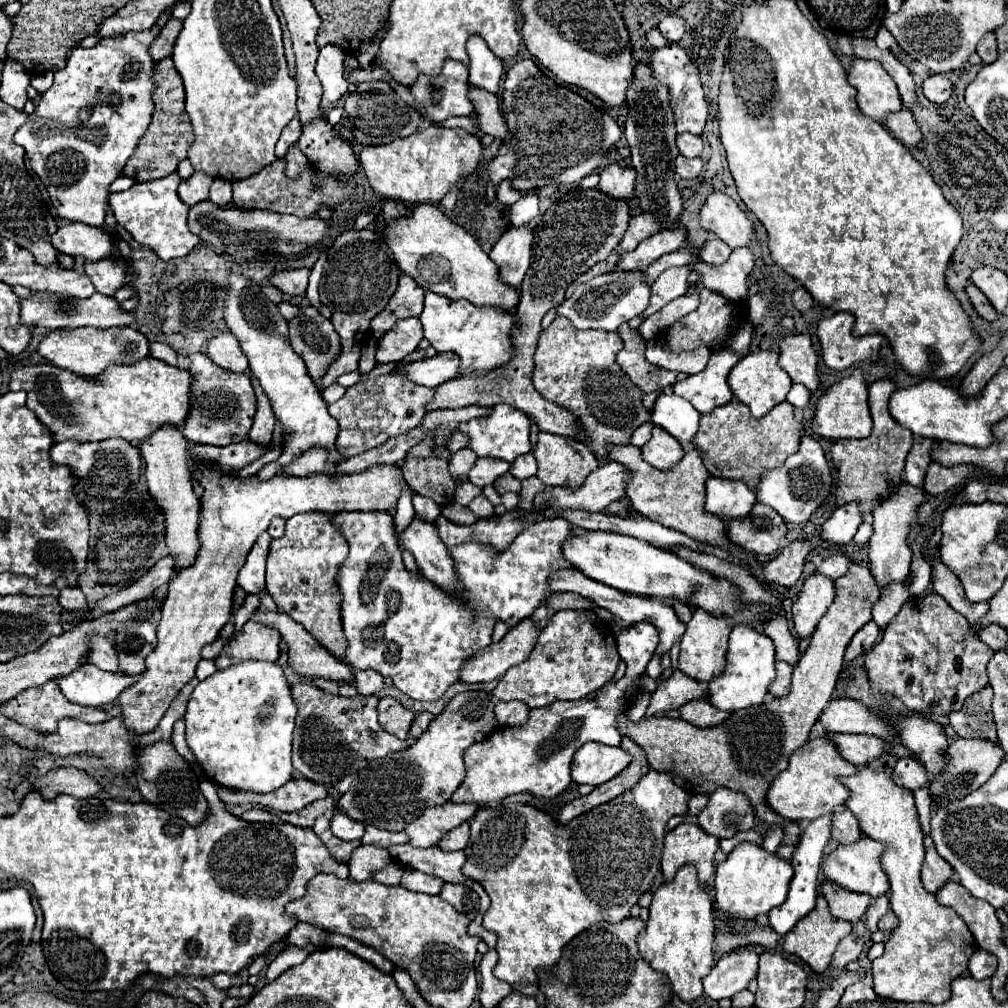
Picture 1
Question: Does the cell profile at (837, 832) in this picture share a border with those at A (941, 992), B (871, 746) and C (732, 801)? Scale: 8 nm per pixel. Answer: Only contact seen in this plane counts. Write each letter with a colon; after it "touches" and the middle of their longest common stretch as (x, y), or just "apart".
A: touches (855, 818)
B: apart
C: apart

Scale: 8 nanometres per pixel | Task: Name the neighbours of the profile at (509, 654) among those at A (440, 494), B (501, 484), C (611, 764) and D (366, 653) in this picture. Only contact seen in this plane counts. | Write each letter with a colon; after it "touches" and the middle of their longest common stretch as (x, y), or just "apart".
A: apart
B: apart
C: apart
D: touches (469, 657)

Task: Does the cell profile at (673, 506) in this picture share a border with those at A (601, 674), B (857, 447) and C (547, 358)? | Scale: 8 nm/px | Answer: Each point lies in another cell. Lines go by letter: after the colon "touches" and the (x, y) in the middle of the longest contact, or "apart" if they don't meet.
A: apart
B: apart
C: touches (614, 444)

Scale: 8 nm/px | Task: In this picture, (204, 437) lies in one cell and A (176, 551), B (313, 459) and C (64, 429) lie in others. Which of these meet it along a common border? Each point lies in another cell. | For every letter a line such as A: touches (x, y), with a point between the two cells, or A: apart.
A: touches (183, 435)
B: apart
C: touches (189, 397)

